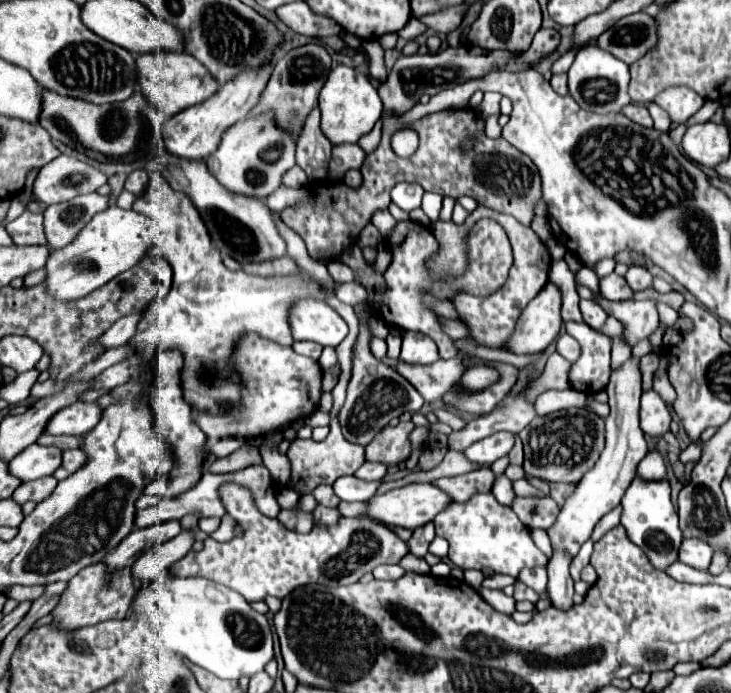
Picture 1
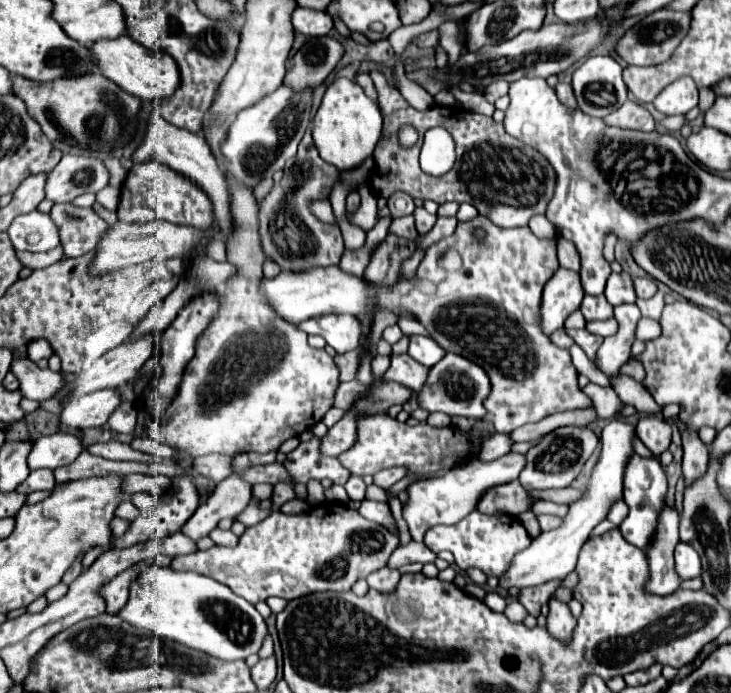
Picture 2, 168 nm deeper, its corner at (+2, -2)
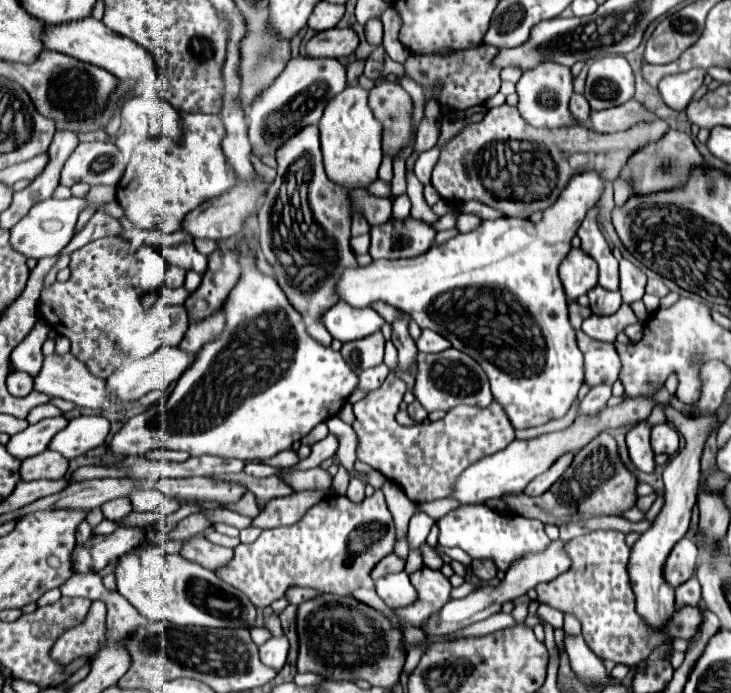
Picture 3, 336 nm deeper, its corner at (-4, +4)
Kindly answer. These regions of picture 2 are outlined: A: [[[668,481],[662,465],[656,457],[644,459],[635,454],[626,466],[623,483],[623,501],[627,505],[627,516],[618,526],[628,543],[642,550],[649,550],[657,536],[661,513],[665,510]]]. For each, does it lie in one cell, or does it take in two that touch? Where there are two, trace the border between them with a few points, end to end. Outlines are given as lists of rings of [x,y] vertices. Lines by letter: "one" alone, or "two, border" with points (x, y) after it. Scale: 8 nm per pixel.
A: one

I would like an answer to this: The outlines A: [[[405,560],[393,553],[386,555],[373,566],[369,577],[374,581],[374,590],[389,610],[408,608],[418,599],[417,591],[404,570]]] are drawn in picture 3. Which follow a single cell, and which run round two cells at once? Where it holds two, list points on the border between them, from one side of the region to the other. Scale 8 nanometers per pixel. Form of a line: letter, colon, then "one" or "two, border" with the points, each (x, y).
A: two, border (403, 570), (388, 573), (374, 581)

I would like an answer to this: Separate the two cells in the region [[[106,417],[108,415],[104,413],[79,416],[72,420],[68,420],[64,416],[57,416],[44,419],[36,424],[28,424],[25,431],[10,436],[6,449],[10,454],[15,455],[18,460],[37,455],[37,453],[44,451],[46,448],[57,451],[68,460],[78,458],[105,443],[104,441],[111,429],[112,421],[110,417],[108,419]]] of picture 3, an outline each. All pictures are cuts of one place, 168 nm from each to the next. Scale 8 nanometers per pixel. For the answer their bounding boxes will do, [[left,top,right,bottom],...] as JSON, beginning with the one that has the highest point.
[[49,413,112,460],[6,416,68,460]]

